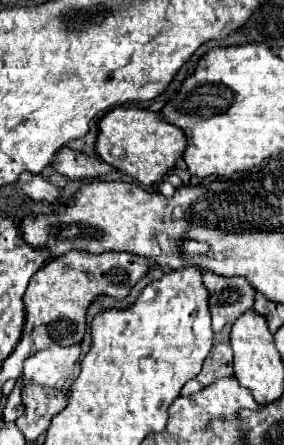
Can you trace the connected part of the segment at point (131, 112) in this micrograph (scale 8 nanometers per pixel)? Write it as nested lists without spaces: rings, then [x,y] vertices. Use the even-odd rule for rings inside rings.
[[[116,107],[100,121],[100,133],[96,139],[96,153],[102,161],[118,169],[120,173],[140,181],[142,185],[154,185],[166,177],[186,149],[184,131],[166,123],[160,113],[152,113],[138,107]]]

